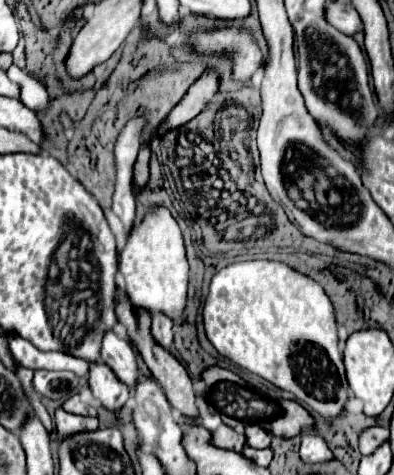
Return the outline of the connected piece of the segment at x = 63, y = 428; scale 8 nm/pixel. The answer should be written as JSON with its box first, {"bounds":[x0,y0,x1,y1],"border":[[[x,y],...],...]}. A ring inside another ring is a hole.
{"bounds":[55,408,99,440],"border":[[[59,408],[55,412],[55,424],[57,424],[59,440],[65,440],[67,436],[73,436],[73,434],[79,434],[79,432],[93,432],[93,430],[99,428],[97,418],[75,416],[75,414],[65,412],[63,408]]]}

